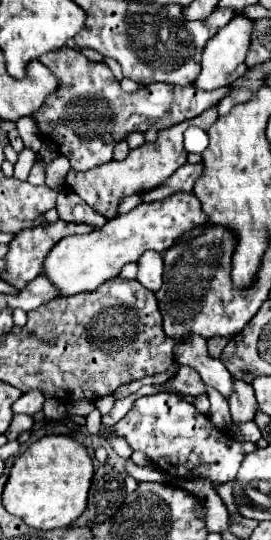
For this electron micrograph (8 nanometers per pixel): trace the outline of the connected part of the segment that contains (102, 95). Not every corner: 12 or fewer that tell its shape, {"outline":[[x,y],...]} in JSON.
{"outline":[[44,54],[60,86],[34,118],[74,170],[130,132],[196,118],[232,92],[154,82],[126,94],[104,62]]}

